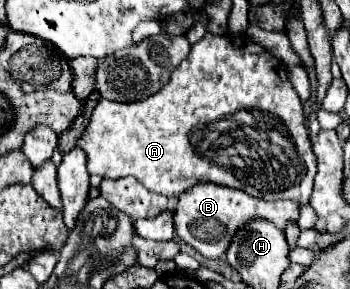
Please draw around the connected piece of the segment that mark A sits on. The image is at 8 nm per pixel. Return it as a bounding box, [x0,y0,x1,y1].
[77,32,317,204]

